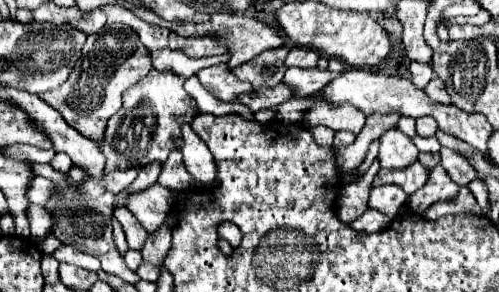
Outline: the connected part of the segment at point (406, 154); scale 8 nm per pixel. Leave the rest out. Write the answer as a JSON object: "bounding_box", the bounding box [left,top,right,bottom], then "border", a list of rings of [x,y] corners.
{"bounding_box":[378,128,418,170],"border":[[[390,128],[382,138],[380,138],[380,152],[378,160],[382,168],[390,170],[402,170],[408,168],[418,160],[418,148],[412,144],[408,136],[404,136],[398,128]]]}

